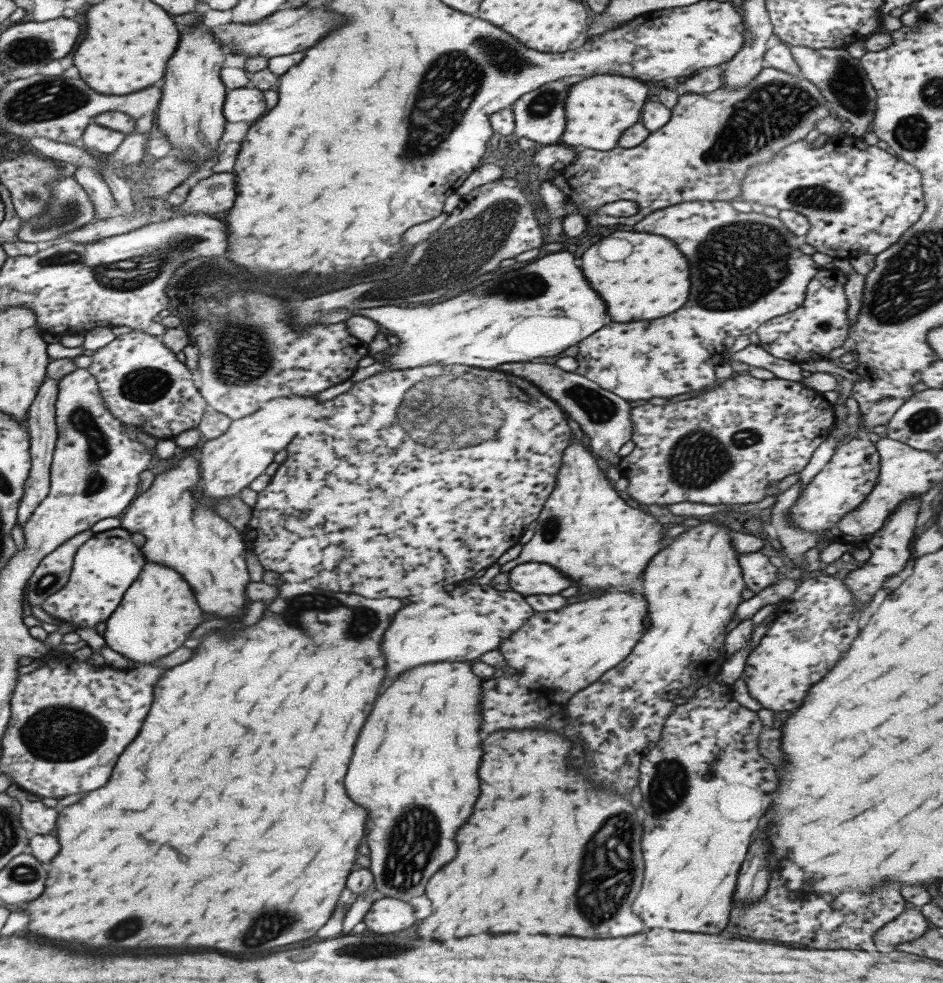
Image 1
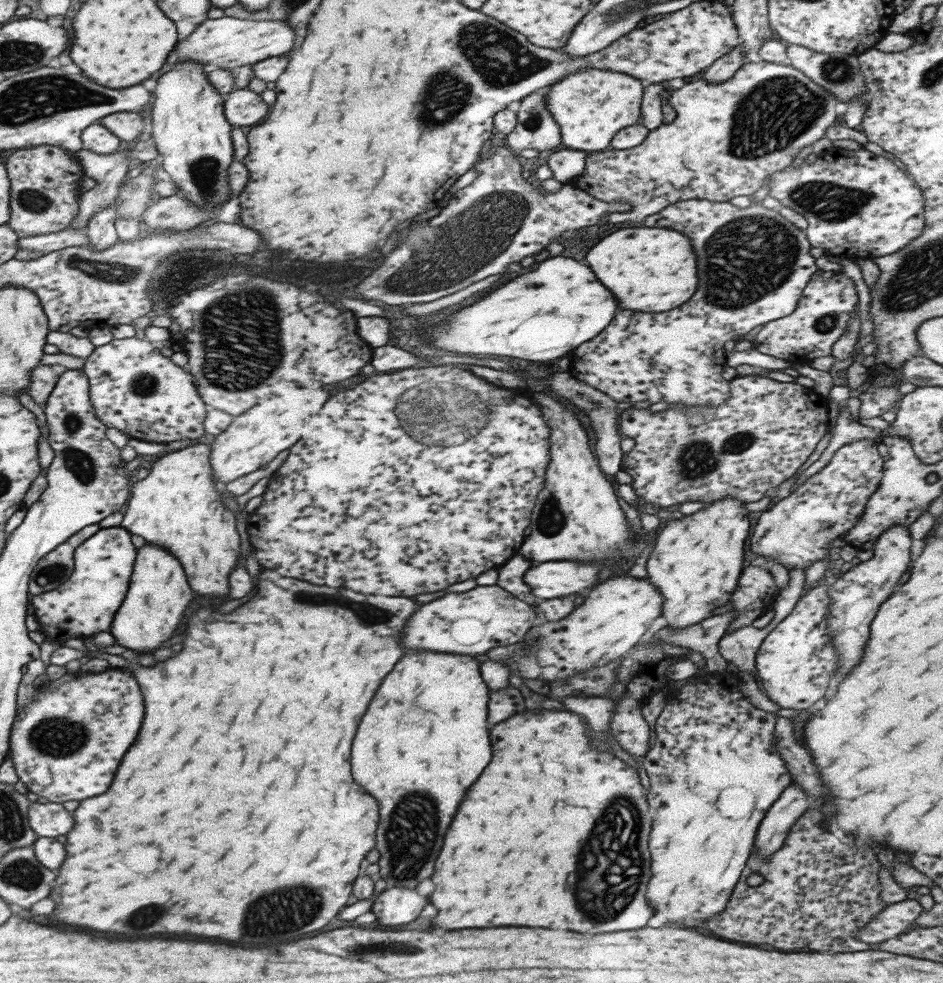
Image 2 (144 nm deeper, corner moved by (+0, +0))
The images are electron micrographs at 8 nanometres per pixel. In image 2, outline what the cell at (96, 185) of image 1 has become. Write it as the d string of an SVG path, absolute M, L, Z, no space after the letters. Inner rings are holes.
M109 204L105 208L101 208L93 218L87 220L85 232L89 236L89 244L95 250L101 248L109 248L111 244L115 244L119 240L117 230L115 230L115 220L117 220L117 204Z

